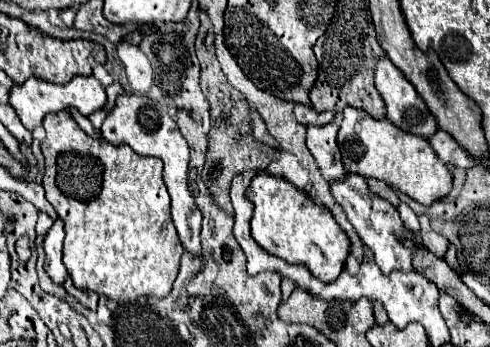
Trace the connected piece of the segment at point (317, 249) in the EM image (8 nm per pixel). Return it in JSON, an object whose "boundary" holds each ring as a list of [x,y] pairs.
{"boundary":[[[266,172],[252,178],[246,194],[256,208],[252,216],[252,236],[268,254],[282,258],[288,264],[306,264],[322,282],[334,282],[340,276],[350,254],[350,240],[342,228],[338,228],[338,222],[330,216],[326,206],[318,206],[306,192],[292,186],[286,178]]]}

